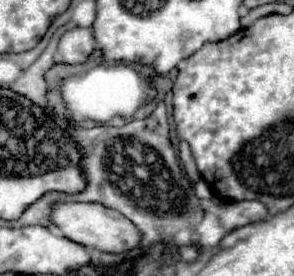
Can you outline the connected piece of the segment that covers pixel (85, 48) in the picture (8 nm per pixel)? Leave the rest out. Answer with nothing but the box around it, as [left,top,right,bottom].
[58,28,96,64]

